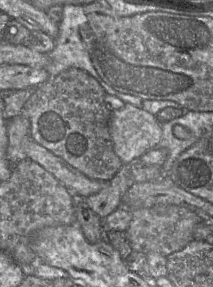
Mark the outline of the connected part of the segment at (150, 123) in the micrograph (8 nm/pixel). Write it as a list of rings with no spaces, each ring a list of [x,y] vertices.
[[[125,103],[122,109],[111,112],[110,136],[116,155],[122,160],[123,164],[129,164],[159,145],[162,137],[162,124],[156,115],[147,112],[143,108]]]

